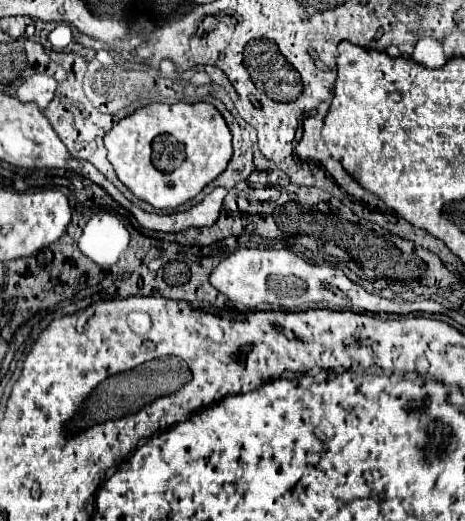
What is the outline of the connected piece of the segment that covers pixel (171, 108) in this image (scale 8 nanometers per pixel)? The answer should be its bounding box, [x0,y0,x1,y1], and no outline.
[103,103,233,209]

